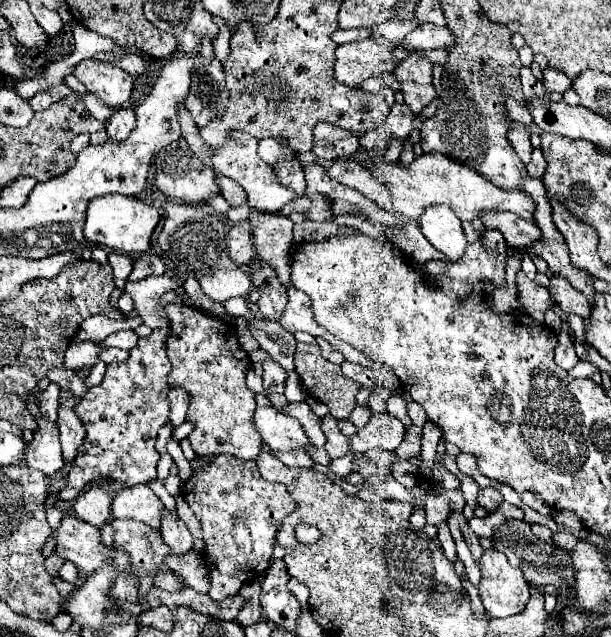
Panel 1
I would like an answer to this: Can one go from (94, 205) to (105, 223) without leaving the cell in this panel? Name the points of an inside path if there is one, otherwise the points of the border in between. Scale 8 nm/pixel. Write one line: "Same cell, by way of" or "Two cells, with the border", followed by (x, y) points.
Same cell, by way of (103, 214)

